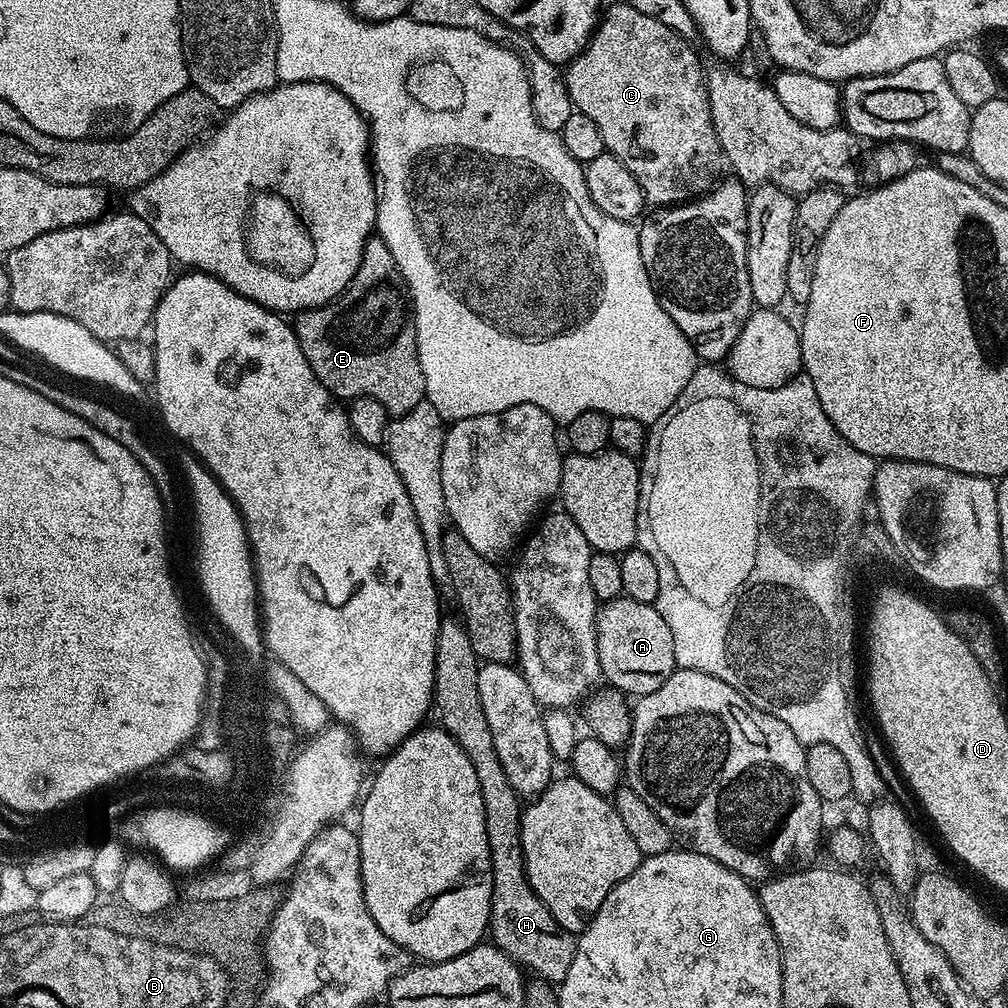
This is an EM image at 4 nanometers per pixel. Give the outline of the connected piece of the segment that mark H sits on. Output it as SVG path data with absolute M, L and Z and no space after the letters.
M441 619L436 635L436 687L434 689L434 712L440 715L439 727L445 728L462 746L466 758L474 762L474 774L478 774L478 787L482 789L482 810L486 814L486 842L490 846L492 867L492 919L490 940L502 949L521 969L535 974L539 979L558 986L574 962L577 937L566 930L550 914L546 902L534 894L528 881L524 855L520 814L522 798L517 794L494 748L490 725L486 722L478 692L478 674L481 665L470 646L470 634L459 619Z

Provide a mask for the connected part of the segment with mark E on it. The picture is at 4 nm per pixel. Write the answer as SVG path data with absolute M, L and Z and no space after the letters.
M369 238L360 268L348 289L330 304L295 313L294 327L302 354L306 354L306 362L310 362L310 370L314 370L318 382L322 382L328 392L344 402L356 396L369 396L382 404L389 417L399 418L426 398L426 378L422 378L413 315L400 271L394 262L394 254L390 254L384 240Z

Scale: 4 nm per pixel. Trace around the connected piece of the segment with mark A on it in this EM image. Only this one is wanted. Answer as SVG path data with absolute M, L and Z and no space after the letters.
M625 595L601 603L596 613L596 641L601 677L629 698L654 694L677 669L674 636L655 604L634 602Z

